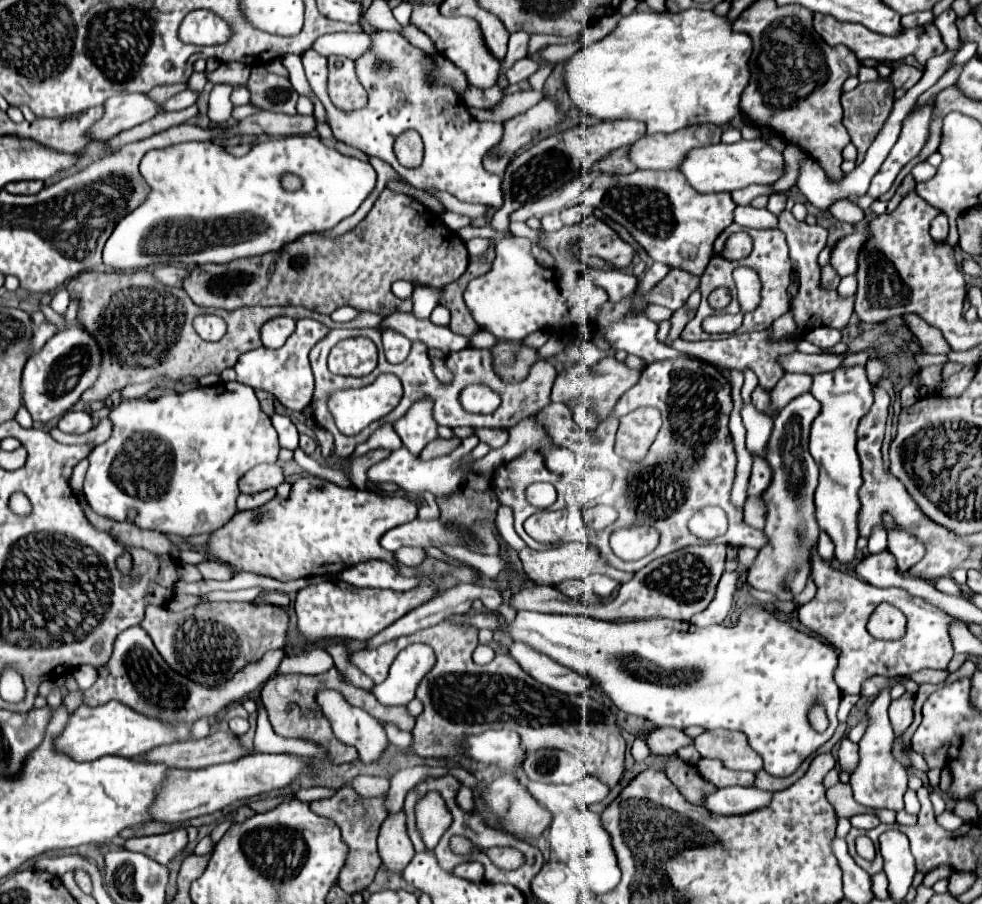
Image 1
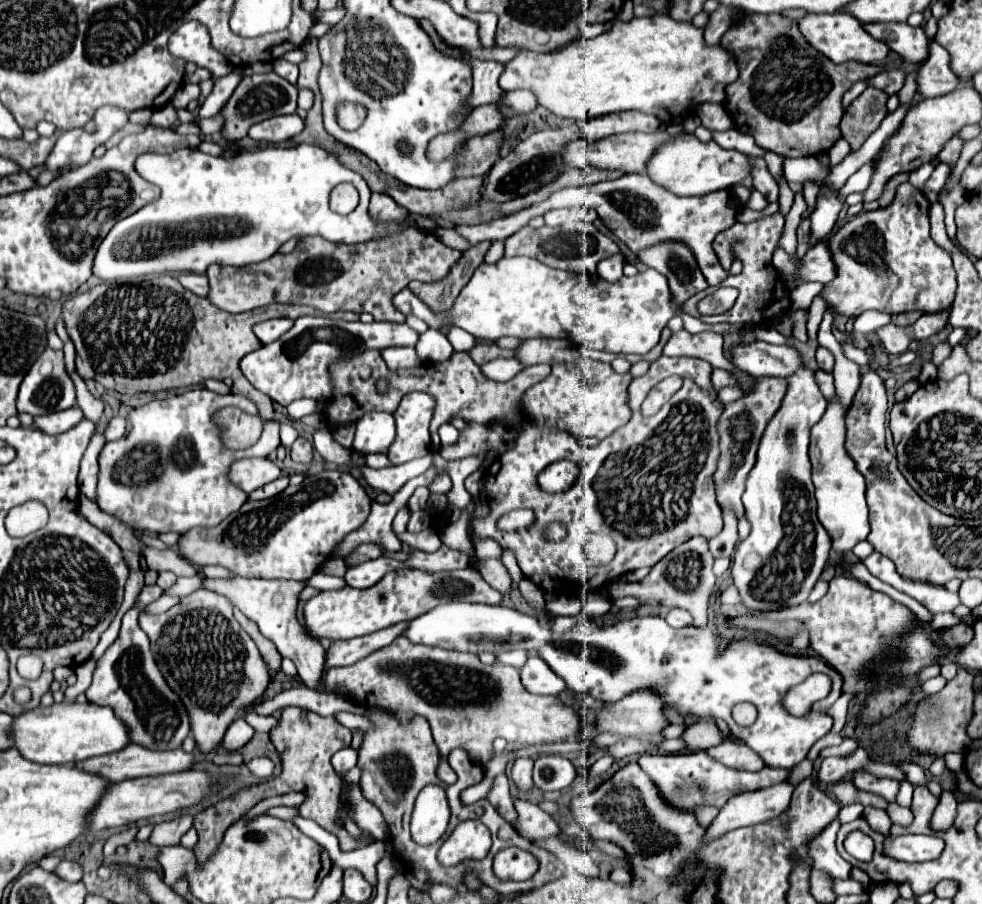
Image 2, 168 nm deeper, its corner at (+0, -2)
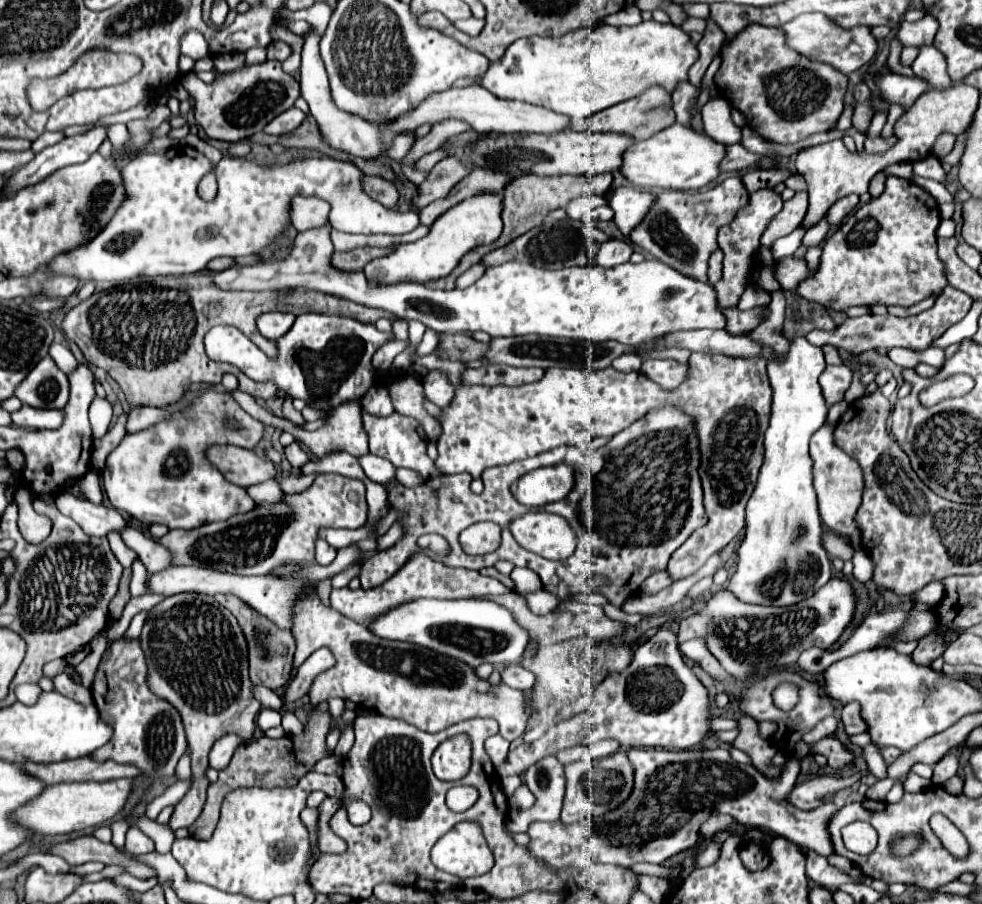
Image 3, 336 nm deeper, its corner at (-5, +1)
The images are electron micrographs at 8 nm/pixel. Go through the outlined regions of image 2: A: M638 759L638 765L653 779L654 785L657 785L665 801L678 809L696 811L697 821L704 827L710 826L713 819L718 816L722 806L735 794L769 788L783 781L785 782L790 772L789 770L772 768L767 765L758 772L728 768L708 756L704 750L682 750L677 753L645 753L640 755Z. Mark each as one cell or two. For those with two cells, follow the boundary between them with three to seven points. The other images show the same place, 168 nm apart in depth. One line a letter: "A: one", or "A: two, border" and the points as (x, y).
A: two, border (719, 809), (714, 805), (704, 804), (698, 805), (695, 808), (696, 810)

